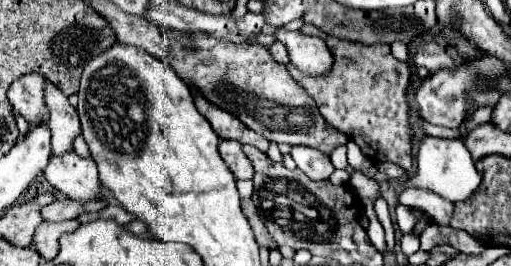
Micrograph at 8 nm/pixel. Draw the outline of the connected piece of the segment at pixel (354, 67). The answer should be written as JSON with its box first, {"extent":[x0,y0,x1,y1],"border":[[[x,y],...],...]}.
{"extent":[300,25,412,171],"border":[[[304,25],[300,31],[304,35],[316,35],[324,39],[334,55],[332,91],[310,91],[322,117],[332,127],[346,133],[368,159],[394,161],[408,171],[412,167],[412,131],[408,127],[406,105],[406,89],[410,81],[408,63],[398,61],[386,43],[362,45],[354,41],[340,41],[314,25]]]}

